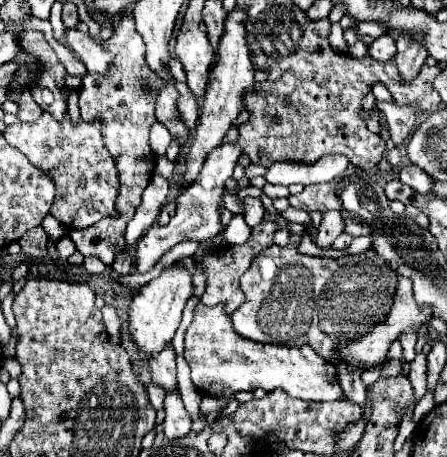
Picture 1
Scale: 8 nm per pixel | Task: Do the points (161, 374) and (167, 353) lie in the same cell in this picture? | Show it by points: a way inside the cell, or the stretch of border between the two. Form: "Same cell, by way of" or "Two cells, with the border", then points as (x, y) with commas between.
Same cell, by way of (161, 364)

